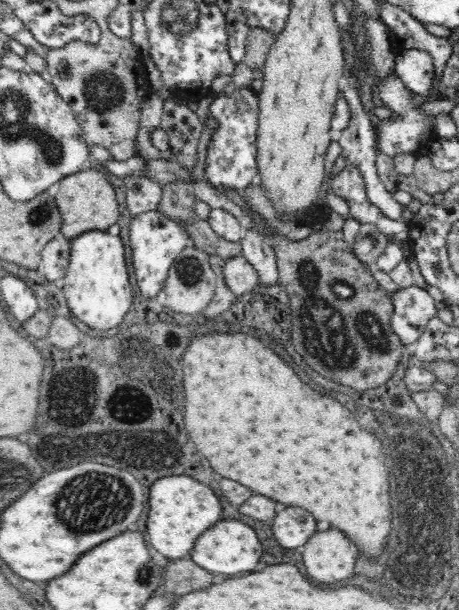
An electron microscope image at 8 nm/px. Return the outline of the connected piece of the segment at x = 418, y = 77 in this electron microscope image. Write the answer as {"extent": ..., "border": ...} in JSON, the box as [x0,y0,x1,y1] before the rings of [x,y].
{"extent":[395,49,433,94],"border":[[[411,49],[395,58],[395,70],[405,86],[415,94],[433,94],[433,58],[424,50]]]}

